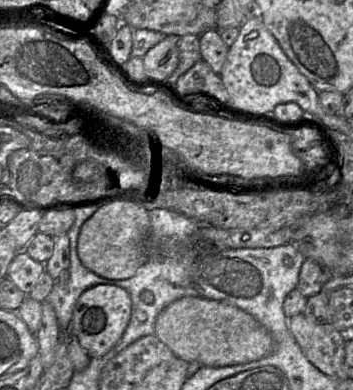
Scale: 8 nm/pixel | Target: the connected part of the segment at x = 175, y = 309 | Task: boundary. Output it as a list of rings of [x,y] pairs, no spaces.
[[[192,296],[177,299],[160,312],[155,336],[177,358],[209,367],[249,363],[266,357],[274,349],[271,334],[249,313],[226,302]]]

